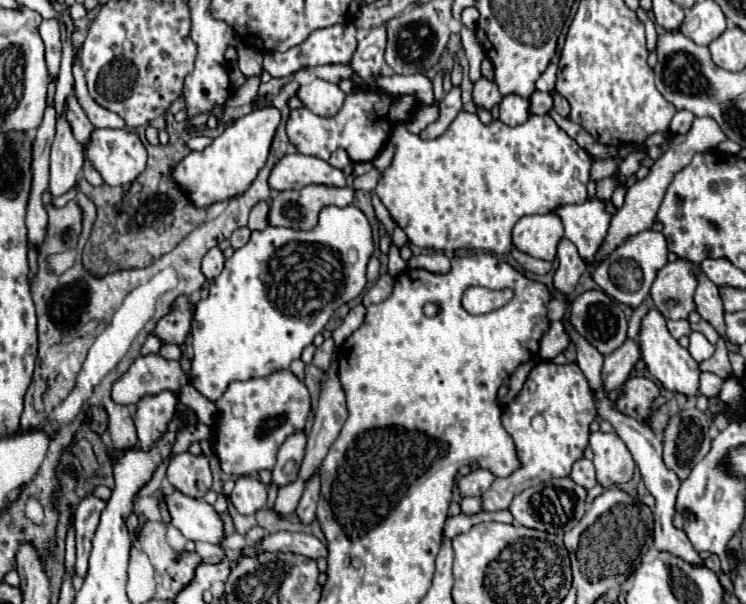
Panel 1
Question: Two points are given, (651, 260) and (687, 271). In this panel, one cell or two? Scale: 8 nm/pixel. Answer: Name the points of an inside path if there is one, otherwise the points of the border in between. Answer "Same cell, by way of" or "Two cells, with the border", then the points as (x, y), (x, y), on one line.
Two cells, with the border (649, 299), (650, 289), (655, 281), (655, 276), (658, 276), (658, 271), (663, 269), (667, 262)

